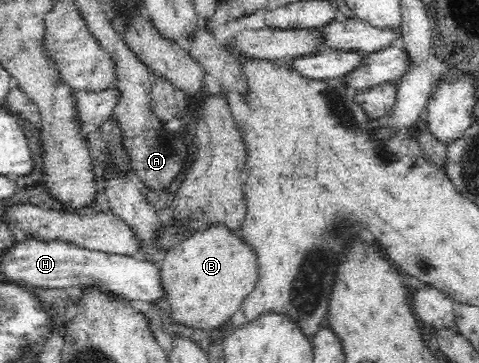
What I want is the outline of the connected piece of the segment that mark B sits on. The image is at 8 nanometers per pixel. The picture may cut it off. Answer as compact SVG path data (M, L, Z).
M210 223L198 229L192 236L181 241L180 244L172 247L168 252L161 255L160 267L162 285L166 289L166 308L172 308L170 319L172 323L183 324L185 326L200 329L218 329L230 320L239 317L241 304L245 296L252 292L259 279L258 254L256 248L249 244L238 231L228 229L228 225L222 223Z

